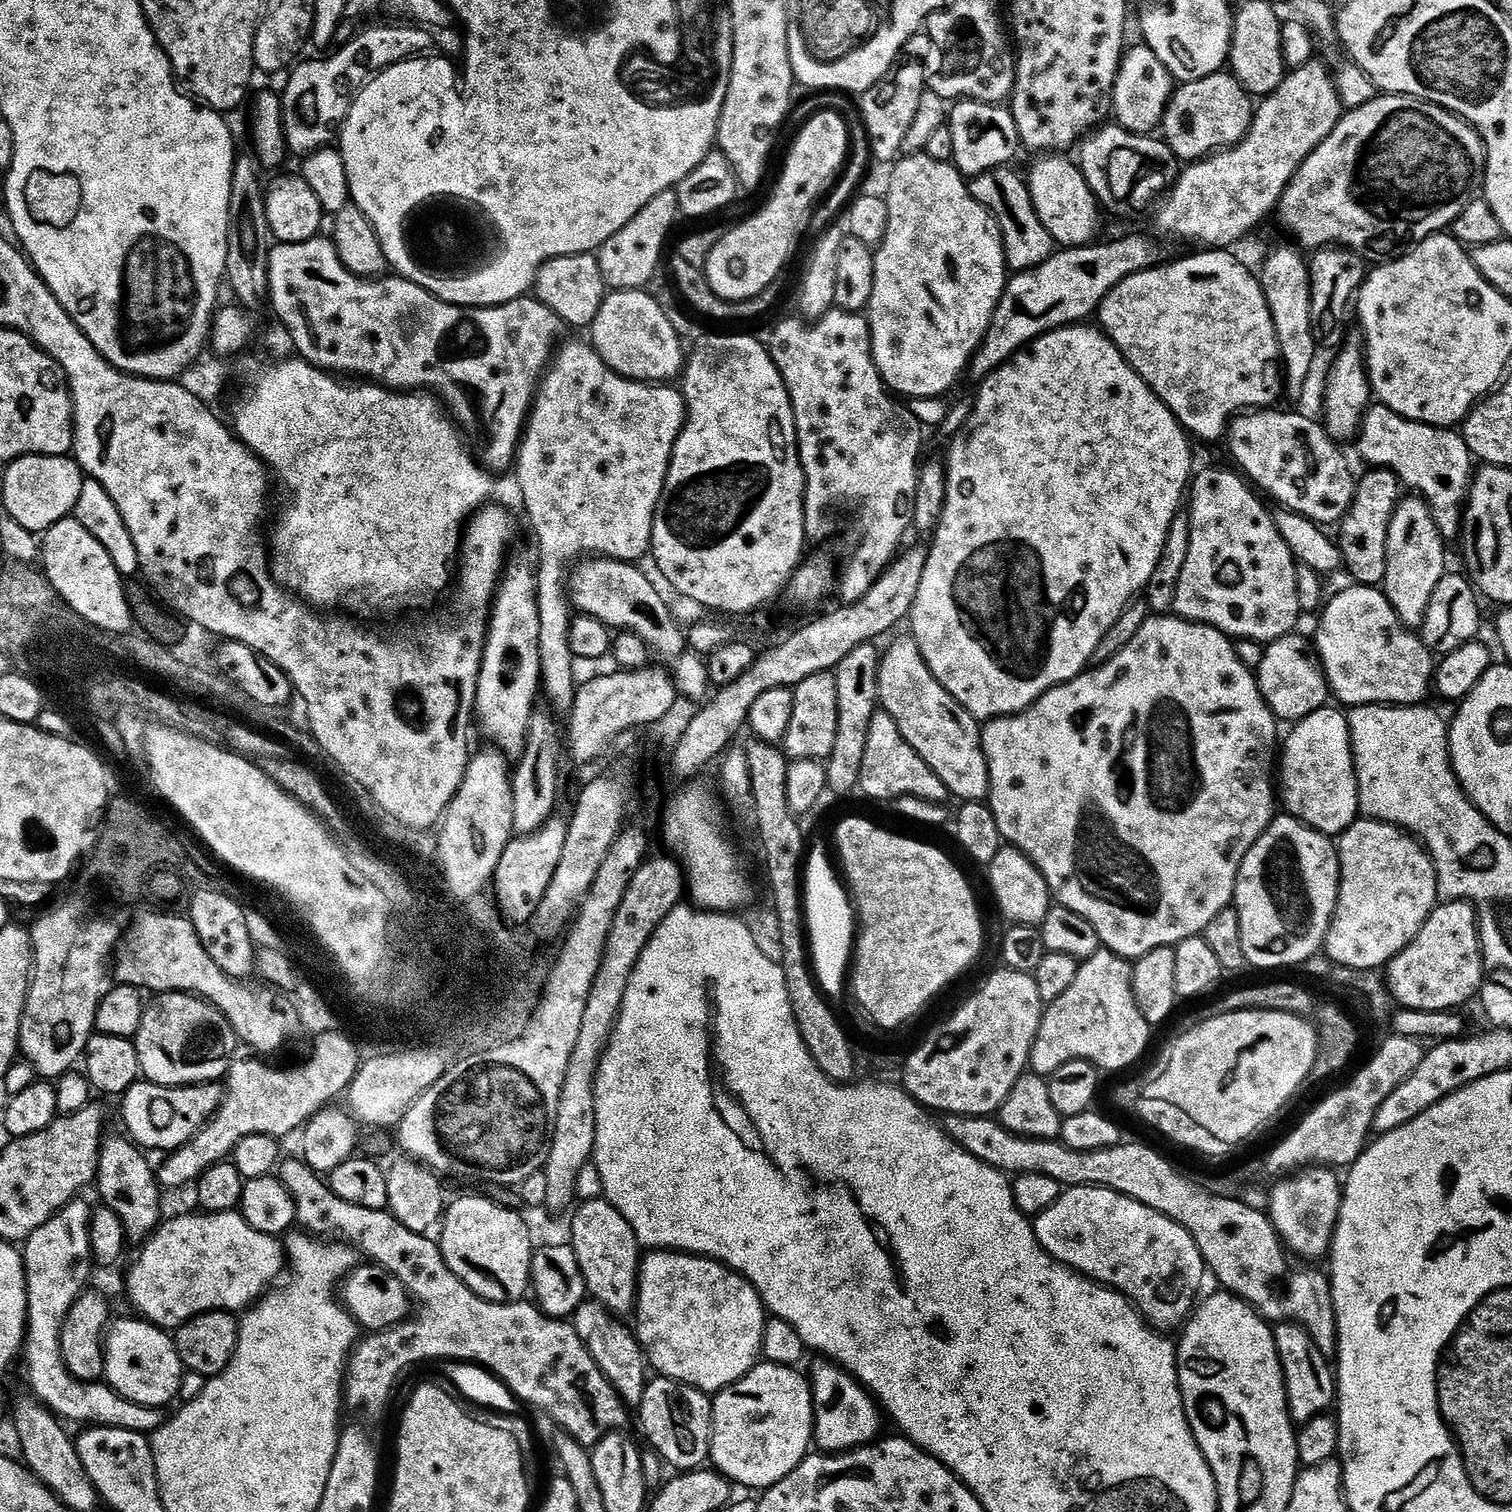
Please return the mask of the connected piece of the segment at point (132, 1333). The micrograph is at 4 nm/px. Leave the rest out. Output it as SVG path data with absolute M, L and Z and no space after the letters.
M133 1317L118 1318L109 1325L104 1344L105 1381L120 1396L135 1404L151 1408L167 1407L179 1397L181 1380L186 1371L175 1339L165 1329L141 1317Z

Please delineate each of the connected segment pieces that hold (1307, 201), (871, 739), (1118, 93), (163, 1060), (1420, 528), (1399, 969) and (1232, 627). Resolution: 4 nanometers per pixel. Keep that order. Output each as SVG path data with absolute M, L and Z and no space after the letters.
M1377 94L1366 106L1358 106L1345 111L1334 130L1321 142L1314 151L1302 162L1302 166L1294 174L1294 178L1286 186L1278 205L1280 220L1296 235L1295 243L1304 250L1321 250L1333 246L1347 248L1365 258L1377 256L1377 261L1384 262L1389 258L1399 258L1409 250L1421 244L1428 236L1435 236L1451 229L1452 224L1466 210L1471 200L1477 199L1484 187L1484 167L1486 166L1486 150L1484 139L1475 128L1470 127L1460 116L1448 112L1442 106L1419 100L1413 96L1397 96L1395 94Z
M878 710L874 718L870 718L870 735L866 738L866 753L858 788L872 800L889 802L895 802L904 796L912 796L945 803L950 796L945 783L902 737L898 722L894 722L893 718L882 710Z
M1144 43L1136 49L1125 51L1124 61L1112 91L1112 111L1115 123L1131 132L1152 134L1163 125L1164 112L1172 100L1174 81L1170 70L1158 60L1154 50Z
M166 992L157 995L153 1000L156 1001L145 1007L141 1026L134 1037L143 1079L171 1088L185 1088L188 1084L210 1084L223 1081L228 1075L228 1068L232 1065L238 1047L236 1031L230 1026L225 1016L207 1000L187 992Z
M1415 494L1405 495L1390 520L1382 591L1407 628L1419 629L1427 618L1435 587L1446 573L1444 544L1445 537L1440 535L1440 527L1436 525L1428 504Z
M1450 900L1433 908L1428 922L1408 947L1387 965L1387 991L1401 1009L1447 1012L1479 993L1485 979L1484 949L1480 946L1480 921L1476 905Z
M1208 468L1205 472L1197 471L1191 481L1190 554L1186 554L1186 566L1182 566L1182 578L1178 578L1178 594L1174 594L1172 612L1181 620L1193 620L1196 624L1217 628L1229 638L1257 640L1267 646L1284 635L1295 633L1296 623L1302 619L1296 577L1298 561L1290 546L1286 546L1282 534L1278 534L1278 526L1267 508L1269 505L1251 483L1245 482L1237 471L1231 471Z

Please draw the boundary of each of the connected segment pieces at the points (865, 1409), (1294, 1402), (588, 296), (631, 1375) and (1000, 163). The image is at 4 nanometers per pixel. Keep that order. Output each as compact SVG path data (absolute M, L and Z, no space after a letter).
M816 1358L812 1364L812 1372L810 1371L810 1383L812 1385L812 1401L816 1404L814 1444L821 1453L851 1452L854 1448L863 1448L864 1445L873 1443L881 1435L882 1409L880 1405L876 1403L875 1396L859 1380L853 1378L845 1368L827 1358Z
M1280 1322L1275 1325L1276 1345L1280 1355L1280 1365L1284 1371L1284 1385L1288 1395L1288 1411L1297 1425L1310 1422L1315 1416L1323 1416L1328 1408L1337 1403L1336 1378L1329 1357L1314 1346L1310 1334L1299 1324Z
M580 252L576 256L556 256L548 260L536 273L534 295L537 300L550 306L550 310L554 310L554 314L558 314L558 318L569 329L591 329L606 295L606 281L599 259L595 255Z
M586 1302L578 1306L570 1323L576 1329L578 1338L582 1338L586 1350L592 1355L604 1377L610 1382L610 1386L614 1386L614 1390L624 1399L629 1409L639 1409L642 1394L646 1394L646 1386L650 1379L650 1365L643 1346L636 1339L635 1331L629 1325L627 1328L624 1325L625 1321L615 1312L595 1302Z
M971 98L961 99L951 105L946 128L949 133L952 131L951 163L956 165L960 175L965 178L1011 165L1016 151L1021 151L1022 148L1011 107L1004 104L987 104Z

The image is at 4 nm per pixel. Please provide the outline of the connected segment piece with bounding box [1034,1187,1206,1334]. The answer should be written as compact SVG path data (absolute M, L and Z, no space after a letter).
M1069 1188L1061 1191L1054 1206L1035 1217L1034 1227L1038 1242L1055 1260L1098 1284L1115 1288L1132 1302L1157 1332L1175 1333L1197 1307L1200 1287L1204 1284L1204 1276L1206 1277L1206 1265L1202 1250L1198 1250L1198 1242L1194 1242L1190 1230L1174 1222L1174 1218L1126 1194L1118 1194L1109 1188Z

